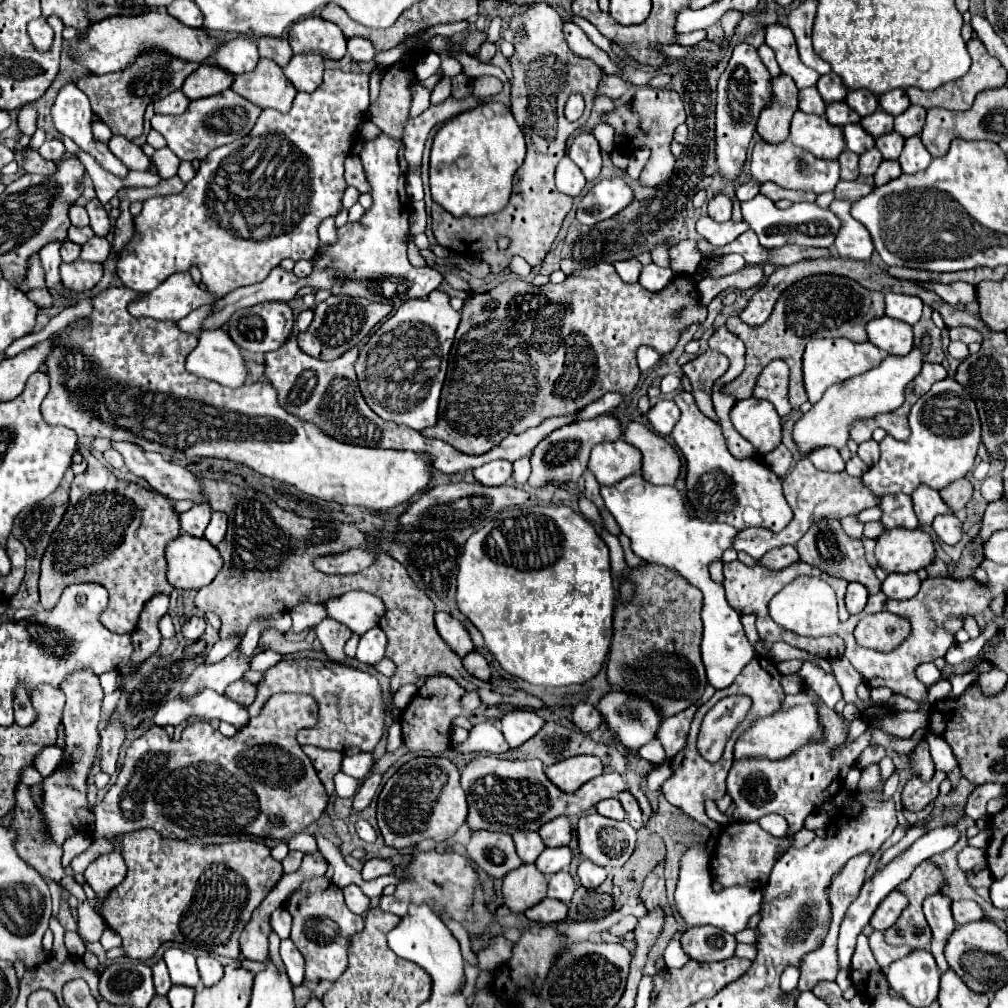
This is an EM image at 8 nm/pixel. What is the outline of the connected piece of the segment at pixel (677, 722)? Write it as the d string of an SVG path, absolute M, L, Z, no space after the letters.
M690 706L684 714L676 714L676 718L664 718L658 730L658 740L662 742L668 758L674 758L680 750L684 750L684 742L688 740L688 730L698 706Z

